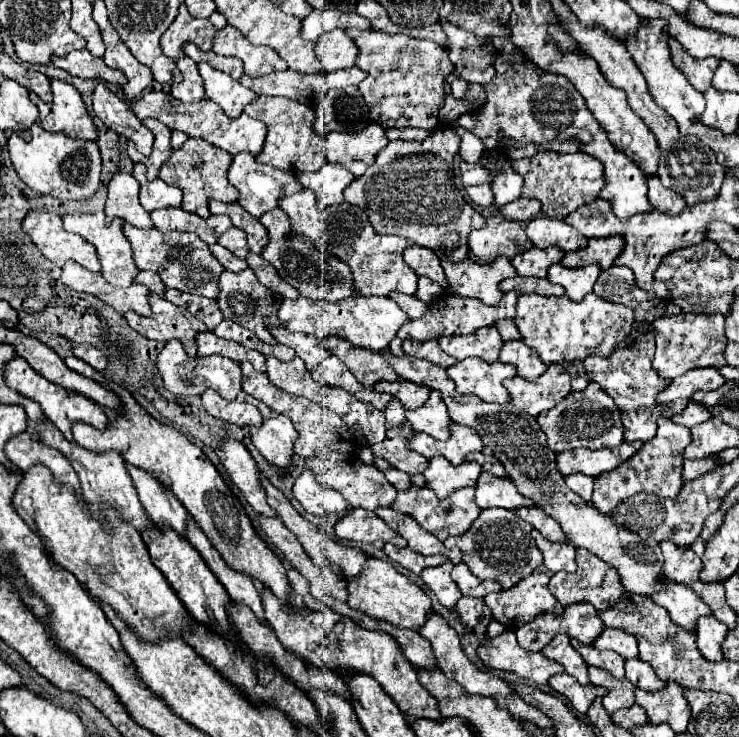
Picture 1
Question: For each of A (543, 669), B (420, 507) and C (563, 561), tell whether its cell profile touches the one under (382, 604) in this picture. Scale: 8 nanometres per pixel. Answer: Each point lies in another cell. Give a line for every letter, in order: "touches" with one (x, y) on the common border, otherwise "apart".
A: apart
B: apart
C: apart

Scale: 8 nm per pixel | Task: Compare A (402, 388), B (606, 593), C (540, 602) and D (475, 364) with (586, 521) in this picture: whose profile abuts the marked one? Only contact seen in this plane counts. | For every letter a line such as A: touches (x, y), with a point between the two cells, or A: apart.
A: touches (415, 382)
B: touches (605, 562)
C: apart
D: touches (471, 393)

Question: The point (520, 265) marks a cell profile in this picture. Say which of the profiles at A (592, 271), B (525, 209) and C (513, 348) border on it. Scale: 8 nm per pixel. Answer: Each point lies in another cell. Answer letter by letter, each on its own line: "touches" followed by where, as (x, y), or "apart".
A: touches (549, 267)
B: apart
C: apart

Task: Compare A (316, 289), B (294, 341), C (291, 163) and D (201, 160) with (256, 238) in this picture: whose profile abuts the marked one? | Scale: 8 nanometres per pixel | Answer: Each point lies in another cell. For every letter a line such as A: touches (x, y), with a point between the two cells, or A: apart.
A: touches (267, 233)
B: apart
C: apart
D: touches (217, 200)

